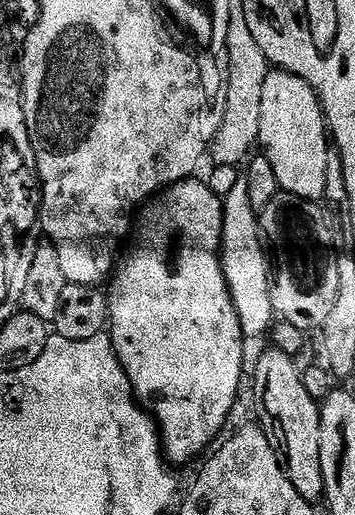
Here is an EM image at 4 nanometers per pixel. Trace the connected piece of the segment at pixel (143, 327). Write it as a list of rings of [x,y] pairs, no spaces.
[[[190,178],[181,180],[177,184],[170,184],[168,188],[158,192],[140,209],[135,220],[135,227],[131,232],[131,239],[128,241],[128,244],[130,243],[129,253],[125,257],[122,255],[116,261],[115,271],[107,284],[107,299],[109,301],[107,331],[113,340],[113,349],[131,382],[137,403],[155,417],[163,455],[166,461],[173,466],[195,459],[224,430],[225,423],[228,422],[229,415],[233,412],[237,391],[241,388],[241,367],[245,364],[245,343],[247,343],[241,330],[241,318],[233,305],[229,284],[225,280],[221,265],[221,235],[223,234],[225,206],[222,197],[216,196],[204,179],[197,179]]]

